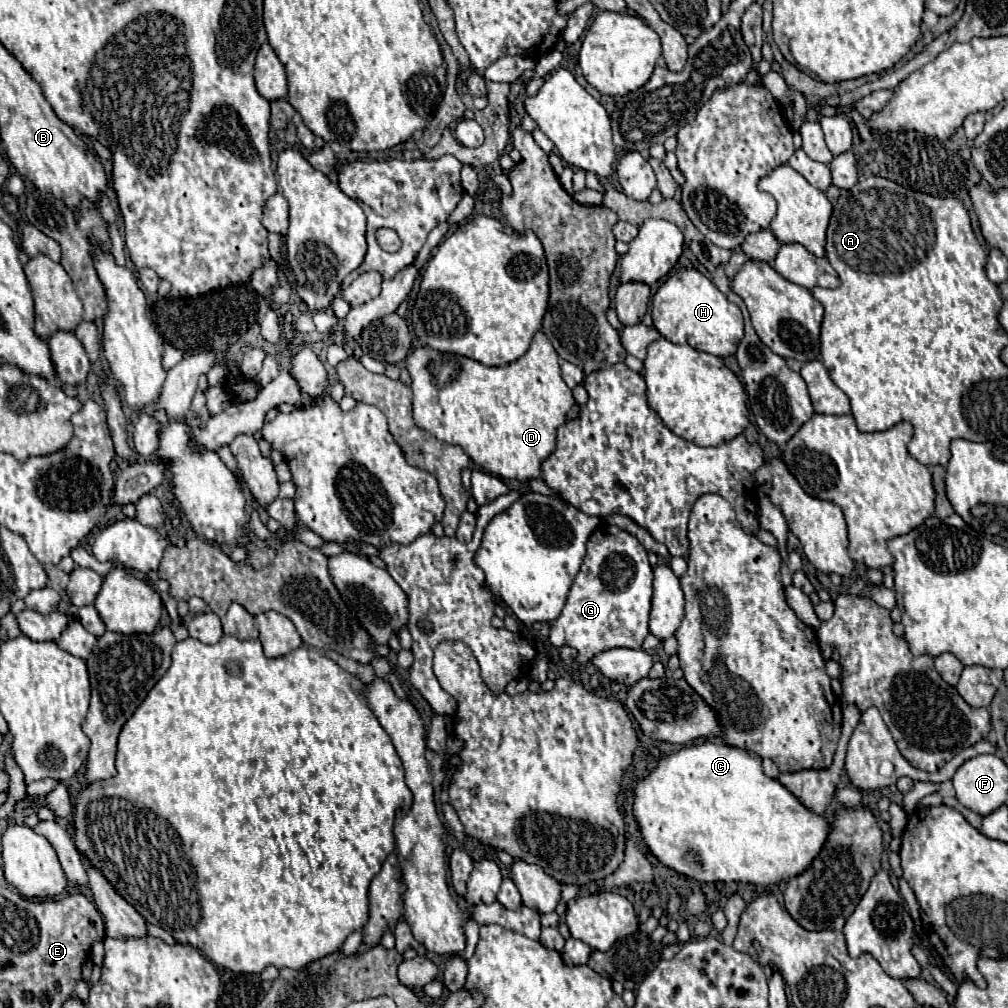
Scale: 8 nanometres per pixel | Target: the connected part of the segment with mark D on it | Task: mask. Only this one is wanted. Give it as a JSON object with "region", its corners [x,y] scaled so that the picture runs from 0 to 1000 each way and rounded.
{"region":[[[533,329],[529,333],[527,345],[523,347],[523,351],[519,355],[515,355],[515,357],[503,361],[503,363],[497,363],[497,365],[485,365],[485,363],[475,361],[473,357],[461,355],[461,353],[453,353],[453,351],[441,351],[441,349],[430,347],[430,345],[414,345],[414,347],[410,347],[404,353],[404,367],[406,367],[408,375],[410,375],[410,381],[408,381],[408,387],[410,387],[410,415],[412,415],[412,419],[414,419],[414,423],[418,427],[424,427],[426,431],[430,431],[438,438],[457,442],[461,446],[461,450],[471,458],[471,462],[475,462],[477,466],[481,466],[485,470],[491,470],[491,472],[497,472],[497,474],[503,474],[503,476],[517,476],[517,478],[523,478],[523,476],[529,476],[529,474],[537,474],[537,460],[551,446],[551,440],[553,440],[553,425],[561,421],[561,413],[570,401],[566,385],[557,375],[555,353],[553,353],[551,345],[547,343],[547,339],[541,335],[539,329]]]}

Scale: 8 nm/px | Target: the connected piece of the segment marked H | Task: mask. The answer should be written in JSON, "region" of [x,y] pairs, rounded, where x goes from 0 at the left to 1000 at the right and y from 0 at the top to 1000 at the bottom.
{"region":[[[676,268],[664,274],[648,294],[646,313],[648,323],[662,337],[670,341],[684,341],[713,355],[727,353],[737,335],[737,313],[733,304],[723,300],[721,294],[691,268]]]}

